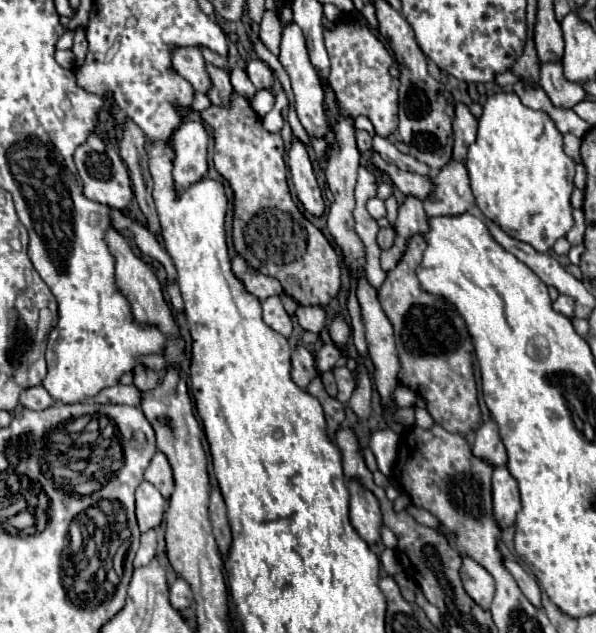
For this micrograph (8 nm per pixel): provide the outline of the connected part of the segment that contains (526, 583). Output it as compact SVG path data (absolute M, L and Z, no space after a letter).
M504 560L504 566L510 570L510 574L514 576L514 580L516 580L516 584L518 584L518 588L524 592L524 596L536 606L536 608L542 608L542 602L540 602L540 586L538 586L538 582L518 564L518 562L514 562L514 560Z

